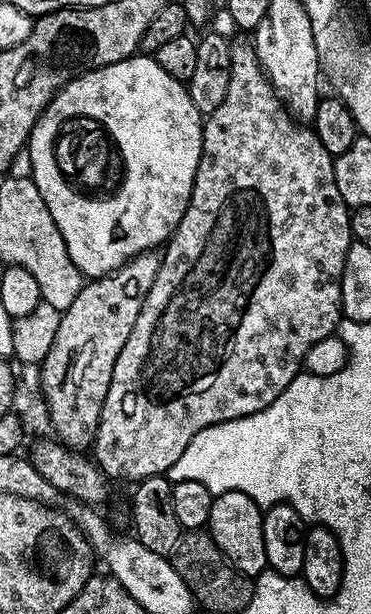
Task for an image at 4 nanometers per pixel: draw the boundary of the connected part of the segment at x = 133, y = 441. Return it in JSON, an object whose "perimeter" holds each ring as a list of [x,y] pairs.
{"perimeter":[[[252,45],[249,46],[233,46],[231,84],[227,88],[223,104],[219,104],[219,108],[215,108],[215,112],[208,115],[206,122],[209,123],[203,126],[202,156],[197,165],[189,207],[185,209],[185,215],[164,247],[165,259],[162,260],[153,283],[148,283],[141,303],[139,320],[135,320],[135,328],[131,328],[131,336],[127,336],[127,344],[123,344],[123,352],[119,352],[115,360],[111,384],[107,388],[107,400],[101,409],[95,439],[95,451],[97,450],[97,458],[102,466],[100,469],[109,476],[122,474],[125,478],[140,480],[150,478],[153,474],[165,474],[173,467],[175,460],[183,456],[189,441],[199,432],[203,432],[203,428],[267,409],[293,383],[294,378],[298,377],[305,353],[315,344],[319,344],[319,340],[330,337],[336,331],[333,329],[336,328],[337,321],[342,321],[343,318],[341,273],[345,267],[349,245],[355,239],[349,227],[350,207],[346,206],[335,180],[334,155],[327,152],[321,139],[310,127],[308,130],[305,126],[296,126],[289,119],[288,112],[281,107],[282,99],[269,75],[265,73],[256,49]]]}

